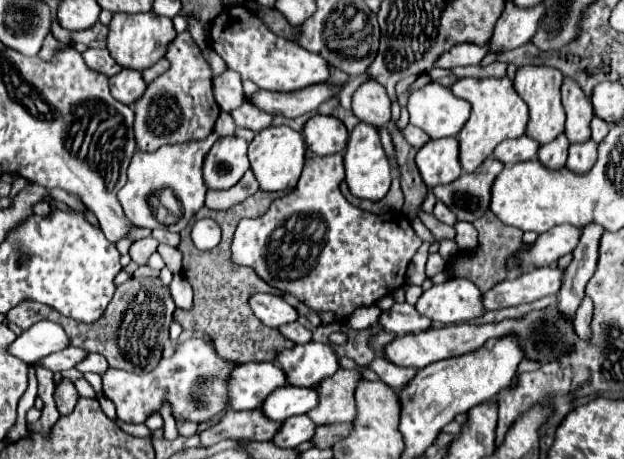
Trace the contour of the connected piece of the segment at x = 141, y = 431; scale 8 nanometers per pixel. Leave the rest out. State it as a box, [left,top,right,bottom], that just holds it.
[116,418,151,437]

